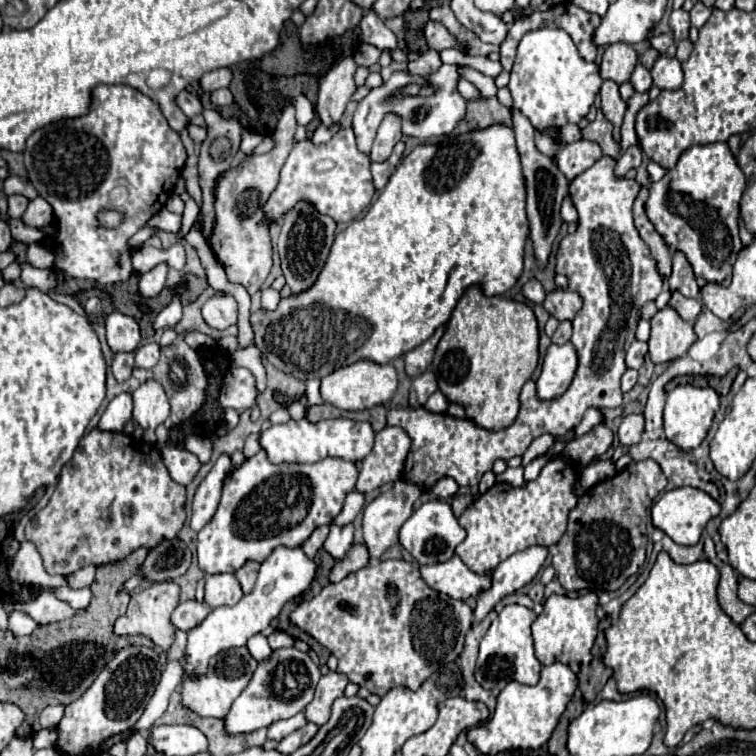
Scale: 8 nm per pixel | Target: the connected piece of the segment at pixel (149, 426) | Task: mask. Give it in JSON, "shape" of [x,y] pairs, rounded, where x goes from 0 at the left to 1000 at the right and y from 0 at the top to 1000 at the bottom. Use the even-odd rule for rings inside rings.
{"shape":[[[194,501],[194,507],[187,507],[176,520],[176,536],[176,554],[192,567],[189,581],[205,586],[205,565],[216,560],[225,548],[225,533],[216,509],[205,507],[205,501]]]}

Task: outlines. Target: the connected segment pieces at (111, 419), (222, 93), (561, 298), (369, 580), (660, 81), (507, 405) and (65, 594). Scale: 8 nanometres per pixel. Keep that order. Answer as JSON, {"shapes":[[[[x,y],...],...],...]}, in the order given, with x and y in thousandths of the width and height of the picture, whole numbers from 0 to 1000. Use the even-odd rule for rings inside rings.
{"shapes":[[[[160,520],[136,544],[136,549],[131,554],[131,567],[160,570],[165,565],[168,554],[173,554],[173,522]]],[[[287,118],[279,123],[279,136],[284,142],[295,142],[295,139],[306,139],[308,136],[308,126],[303,118]]],[[[734,382],[731,388],[724,390],[718,406],[721,406],[731,419],[737,419],[739,425],[747,425],[747,422],[755,425],[755,422],[763,417],[766,406],[769,406],[769,396],[766,396],[766,390],[761,390],[761,388],[753,385],[753,382],[747,382],[747,385]]],[[[512,739],[493,742],[485,750],[459,761],[448,771],[435,771],[419,790],[396,798],[385,811],[385,821],[446,869],[446,888],[459,893],[464,903],[507,922],[522,909],[552,914],[557,903],[583,880],[602,874],[612,861],[615,837],[623,832],[626,808],[615,795],[597,792],[594,787],[570,779],[554,761],[554,745]]],[[[872,73],[861,89],[864,112],[872,118],[898,118],[903,110],[903,94],[896,75]]],[[[623,377],[607,396],[586,448],[575,462],[570,491],[578,499],[581,517],[615,541],[618,554],[642,567],[663,567],[681,557],[687,544],[687,520],[694,504],[705,496],[713,478],[713,440],[710,422],[694,401],[684,401],[668,393],[644,393],[634,377]]],[[[81,776],[75,779],[73,784],[78,792],[89,795],[94,803],[115,803],[120,798],[120,779],[89,779],[89,776]]]]}

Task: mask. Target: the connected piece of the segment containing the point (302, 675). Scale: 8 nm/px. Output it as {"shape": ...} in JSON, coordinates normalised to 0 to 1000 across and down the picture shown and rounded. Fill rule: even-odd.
{"shape":[[[390,856],[364,858],[356,872],[343,874],[343,882],[337,885],[329,906],[319,914],[319,919],[308,927],[303,943],[298,946],[295,956],[298,956],[300,972],[335,970],[345,962],[356,962],[358,956],[364,956],[369,951],[382,951],[382,948],[398,943],[414,925],[414,914],[422,903],[422,896],[425,896],[422,882],[411,874],[411,869],[406,864],[401,864]]]}

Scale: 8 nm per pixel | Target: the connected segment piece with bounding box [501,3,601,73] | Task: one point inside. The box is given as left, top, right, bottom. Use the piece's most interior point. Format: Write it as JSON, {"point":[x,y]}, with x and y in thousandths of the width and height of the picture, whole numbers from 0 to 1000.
{"point":[766,32]}

